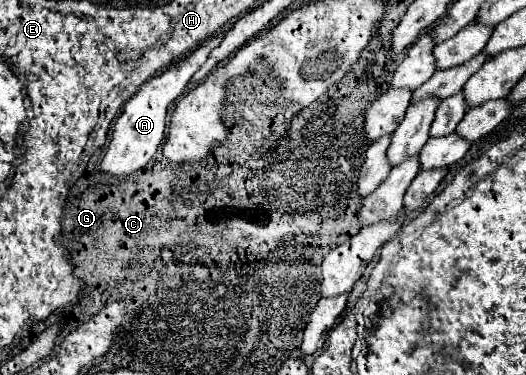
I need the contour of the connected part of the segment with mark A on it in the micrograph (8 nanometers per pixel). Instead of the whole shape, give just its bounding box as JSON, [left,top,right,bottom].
[99,36,223,176]

